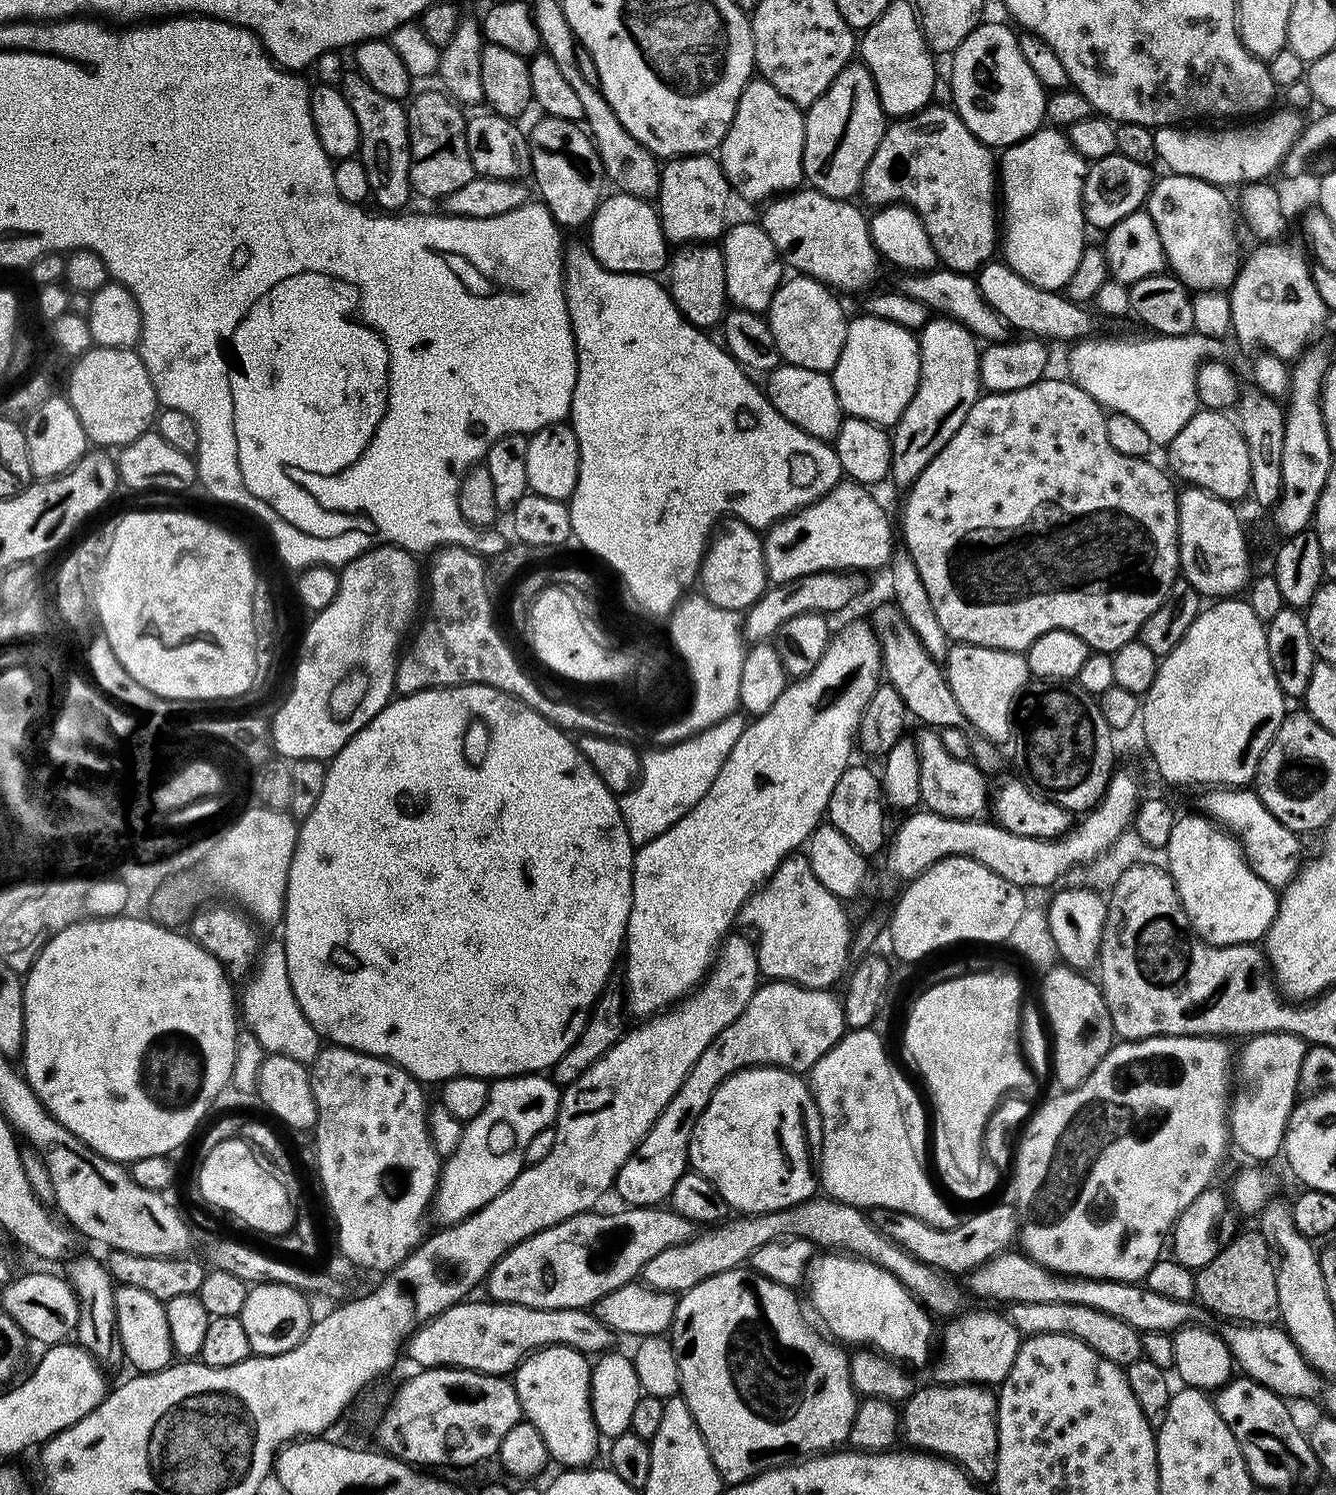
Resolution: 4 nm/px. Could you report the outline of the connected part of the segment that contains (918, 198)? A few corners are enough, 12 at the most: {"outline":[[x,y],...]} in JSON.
{"outline":[[955,107],[889,123],[872,206],[920,216],[945,269],[998,252],[998,160]]}

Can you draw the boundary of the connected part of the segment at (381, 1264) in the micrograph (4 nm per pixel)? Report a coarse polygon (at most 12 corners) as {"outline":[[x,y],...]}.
{"outline":[[310,1065],[316,1172],[350,1263],[387,1274],[440,1183],[425,1085]]}

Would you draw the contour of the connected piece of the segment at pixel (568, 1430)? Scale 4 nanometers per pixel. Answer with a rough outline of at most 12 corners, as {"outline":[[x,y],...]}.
{"outline":[[561,1344],[515,1370],[523,1419],[568,1470],[593,1463],[592,1364]]}

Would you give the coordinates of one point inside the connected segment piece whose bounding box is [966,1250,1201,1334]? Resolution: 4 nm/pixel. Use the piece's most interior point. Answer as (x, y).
(1011, 1277)

